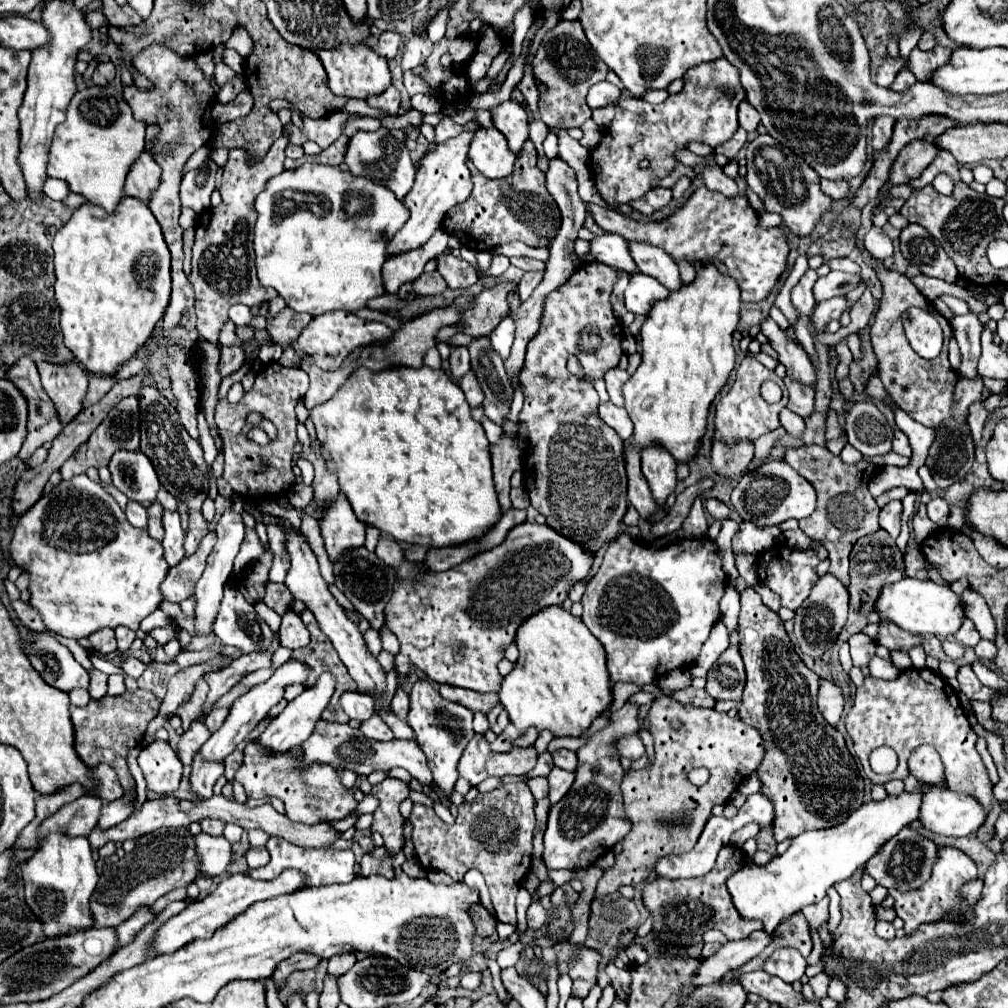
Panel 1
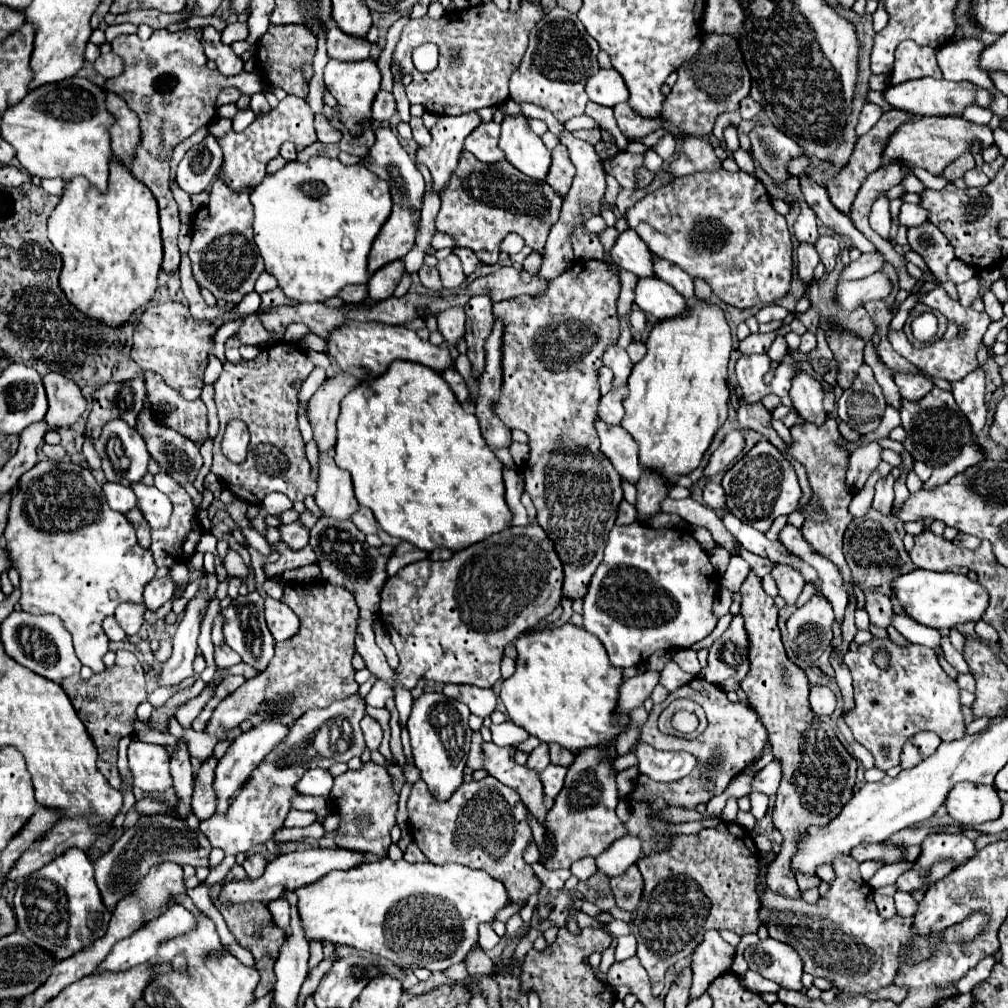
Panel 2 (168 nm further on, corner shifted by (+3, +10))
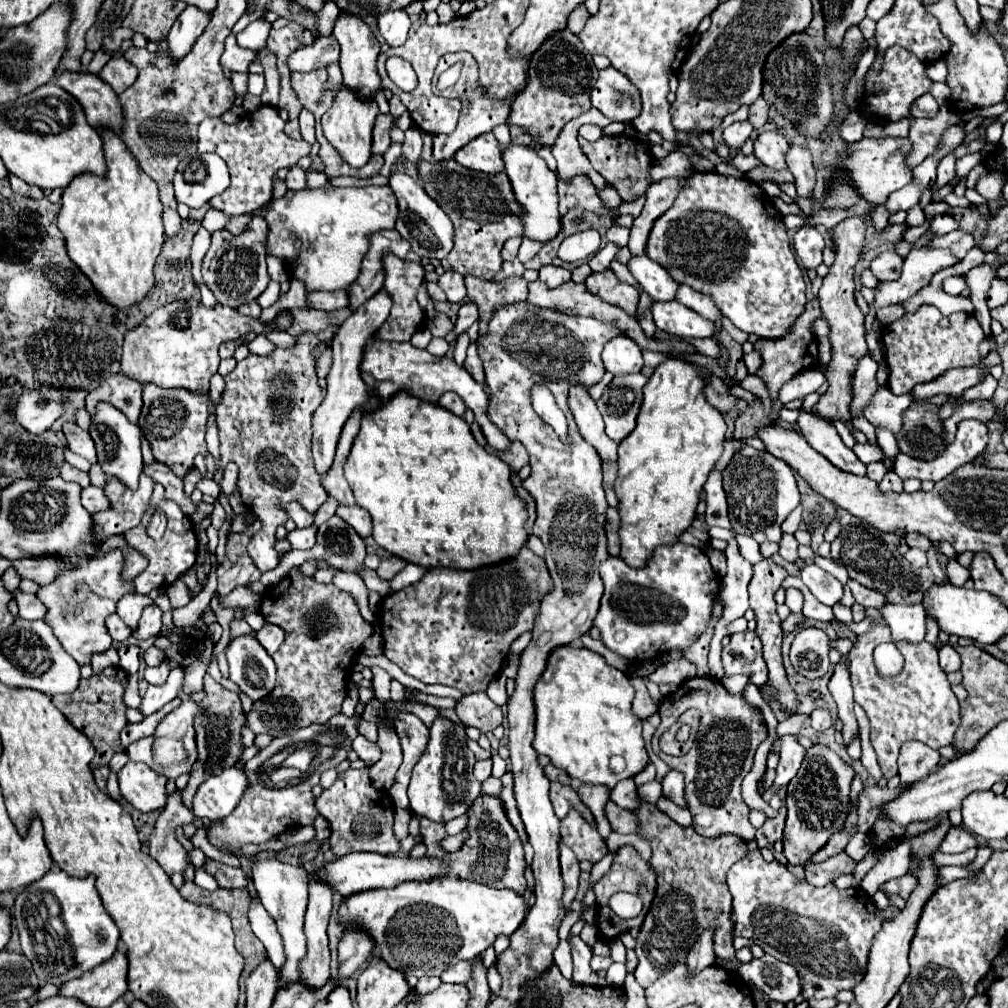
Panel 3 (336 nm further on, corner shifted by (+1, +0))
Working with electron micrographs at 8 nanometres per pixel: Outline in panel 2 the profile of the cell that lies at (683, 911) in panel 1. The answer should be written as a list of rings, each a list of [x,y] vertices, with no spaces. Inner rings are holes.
[[[718,823],[696,835],[674,835],[664,851],[642,855],[636,861],[644,877],[644,895],[630,929],[638,941],[636,957],[648,971],[654,997],[662,995],[664,973],[688,957],[706,931],[730,929],[738,935],[758,931],[754,891],[758,855],[750,831],[738,823]]]

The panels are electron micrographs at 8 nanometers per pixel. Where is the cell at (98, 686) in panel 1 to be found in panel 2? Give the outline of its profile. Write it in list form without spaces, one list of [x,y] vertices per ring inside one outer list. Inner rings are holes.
[[[42,461],[36,463],[18,481],[16,493],[10,501],[8,523],[4,529],[6,549],[10,551],[12,563],[20,573],[20,605],[24,611],[34,615],[58,615],[66,629],[72,633],[74,649],[82,665],[88,665],[94,673],[104,673],[102,663],[108,651],[109,639],[102,623],[104,617],[114,615],[114,609],[122,601],[142,603],[142,591],[152,581],[156,565],[150,549],[142,549],[136,541],[136,531],[122,513],[110,509],[102,499],[102,487],[96,483],[88,469],[78,467],[72,461]]]

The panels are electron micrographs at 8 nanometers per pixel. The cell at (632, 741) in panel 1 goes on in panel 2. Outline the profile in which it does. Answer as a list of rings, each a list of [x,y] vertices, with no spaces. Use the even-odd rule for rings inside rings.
[[[644,741],[636,751],[638,769],[654,781],[678,781],[696,767],[696,757],[682,751],[658,751]]]

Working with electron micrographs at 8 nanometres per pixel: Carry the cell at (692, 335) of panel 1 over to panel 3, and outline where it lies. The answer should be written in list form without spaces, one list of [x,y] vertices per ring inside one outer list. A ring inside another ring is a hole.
[[[666,359],[660,363],[644,385],[642,407],[638,413],[638,423],[634,431],[620,441],[618,447],[618,479],[614,483],[620,499],[620,555],[630,567],[644,567],[646,557],[652,555],[654,547],[674,543],[676,537],[686,531],[696,515],[696,505],[700,491],[708,479],[708,473],[714,469],[714,463],[724,451],[726,439],[726,421],[722,413],[712,407],[704,395],[708,377],[712,371],[702,365],[694,365],[682,359]]]

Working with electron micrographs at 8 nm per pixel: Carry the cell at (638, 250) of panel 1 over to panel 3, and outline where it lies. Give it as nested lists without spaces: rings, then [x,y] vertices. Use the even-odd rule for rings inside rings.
[[[680,283],[678,285],[678,291],[676,291],[676,301],[680,301],[682,305],[686,305],[688,309],[700,313],[704,319],[710,319],[710,321],[716,321],[720,319],[720,311],[718,307],[712,303],[712,299],[708,299],[706,295],[694,291],[690,285],[686,283]]]

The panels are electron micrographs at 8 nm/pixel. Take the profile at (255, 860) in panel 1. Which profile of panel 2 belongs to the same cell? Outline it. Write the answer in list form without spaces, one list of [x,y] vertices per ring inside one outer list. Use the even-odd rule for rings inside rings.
[[[248,855],[248,859],[244,861],[244,869],[248,873],[248,879],[258,879],[266,869],[266,861],[260,855]]]

